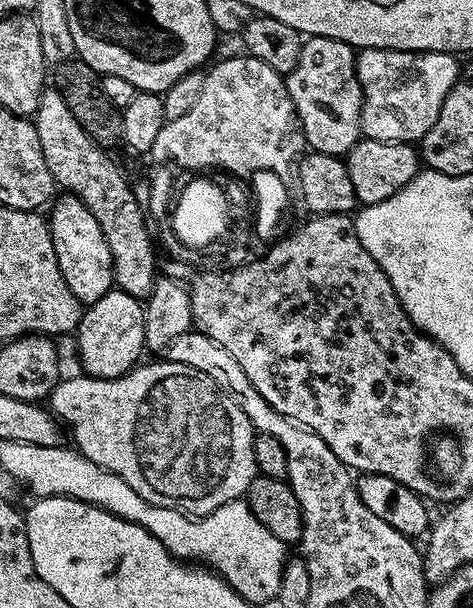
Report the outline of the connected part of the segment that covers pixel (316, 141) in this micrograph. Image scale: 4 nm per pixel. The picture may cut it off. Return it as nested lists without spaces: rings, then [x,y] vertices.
[[[314,35],[301,45],[299,65],[284,76],[285,88],[297,110],[301,131],[312,150],[344,157],[362,138],[361,86],[357,76],[357,51],[343,41]]]

